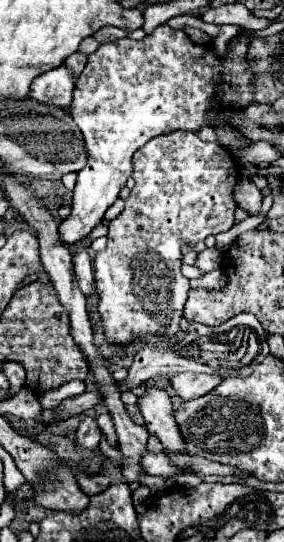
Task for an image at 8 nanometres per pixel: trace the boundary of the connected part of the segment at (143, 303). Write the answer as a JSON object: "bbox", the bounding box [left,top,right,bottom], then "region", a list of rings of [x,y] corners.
{"bbox":[94,131,240,345],"region":[[[176,131],[176,133],[166,133],[164,137],[156,137],[152,141],[148,141],[144,145],[144,149],[138,149],[136,151],[136,157],[134,157],[134,171],[132,171],[132,177],[136,181],[134,189],[130,191],[130,197],[126,199],[126,207],[124,211],[110,221],[108,225],[108,247],[96,255],[94,259],[94,269],[96,269],[96,291],[98,291],[98,297],[100,297],[100,303],[98,303],[98,313],[102,317],[102,323],[104,323],[104,329],[106,329],[106,337],[108,337],[108,343],[110,345],[128,345],[130,341],[134,341],[136,337],[146,337],[146,335],[174,335],[180,331],[180,317],[182,317],[182,309],[184,309],[184,303],[186,303],[186,297],[188,297],[188,289],[190,289],[190,281],[182,275],[180,271],[180,265],[182,265],[182,247],[184,245],[194,245],[198,241],[204,241],[208,235],[218,235],[222,231],[228,231],[232,225],[234,225],[234,211],[236,211],[236,203],[232,199],[232,191],[234,191],[234,185],[238,183],[240,179],[240,173],[234,173],[234,157],[230,157],[222,145],[218,143],[206,143],[202,141],[196,133],[192,131]]]}

